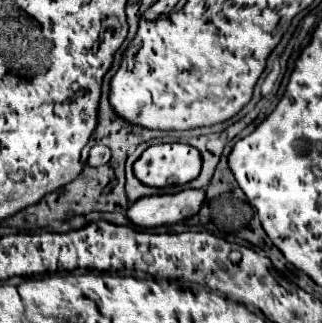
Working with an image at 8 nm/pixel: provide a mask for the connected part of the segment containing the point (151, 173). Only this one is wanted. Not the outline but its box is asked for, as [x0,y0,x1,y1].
[133,144,199,188]

